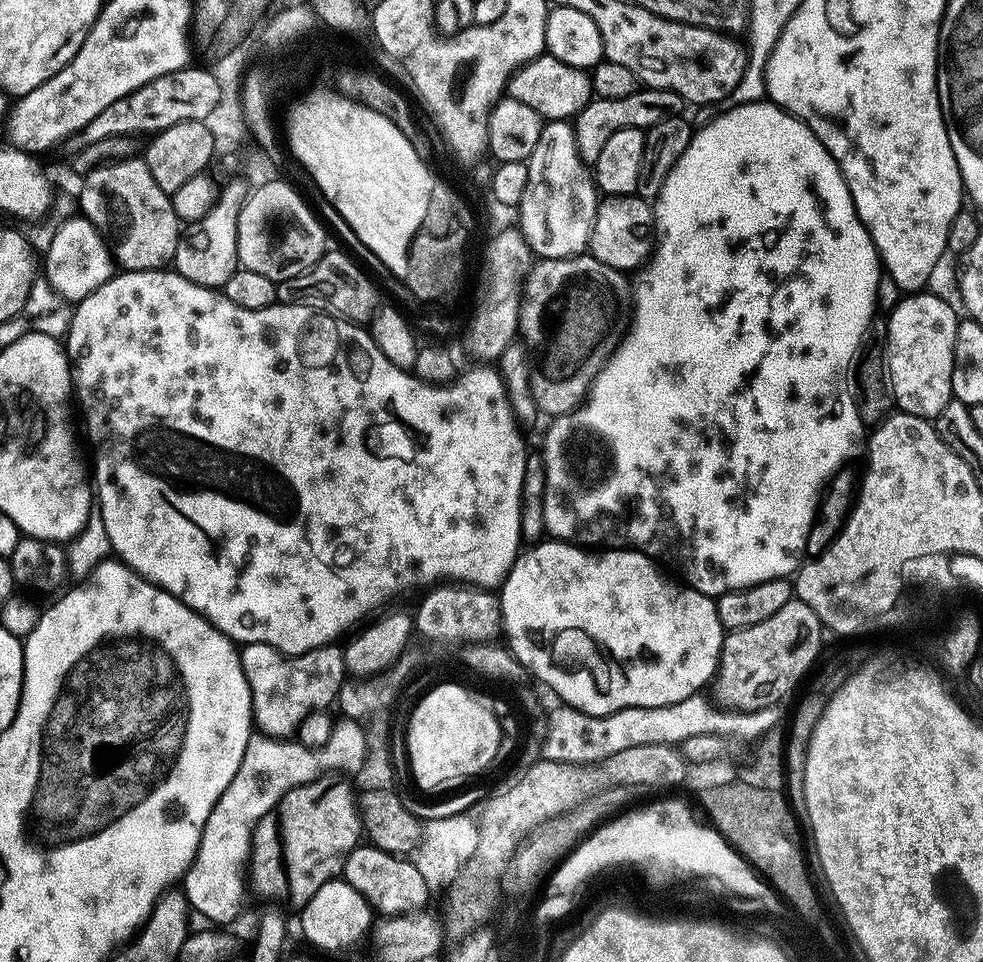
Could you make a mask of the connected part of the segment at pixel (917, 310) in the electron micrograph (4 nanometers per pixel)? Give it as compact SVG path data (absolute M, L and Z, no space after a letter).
M908 294L888 316L888 382L895 407L912 416L935 418L954 397L952 371L958 315L944 300L925 294Z

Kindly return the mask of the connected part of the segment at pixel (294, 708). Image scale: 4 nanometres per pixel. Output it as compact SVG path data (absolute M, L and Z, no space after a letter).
M335 643L304 652L301 656L285 656L274 646L265 644L245 644L240 653L240 665L252 688L255 727L265 736L291 737L295 733L292 731L311 712L335 705L340 688L346 683L344 648Z

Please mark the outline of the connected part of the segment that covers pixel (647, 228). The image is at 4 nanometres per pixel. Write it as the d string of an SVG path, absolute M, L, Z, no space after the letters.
M635 194L630 196L609 196L596 206L596 220L592 223L592 236L588 248L600 264L628 272L631 268L640 270L648 264L654 252L654 208L649 201Z

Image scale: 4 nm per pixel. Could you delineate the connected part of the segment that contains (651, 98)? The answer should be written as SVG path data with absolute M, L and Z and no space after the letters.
M645 87L643 90L626 94L626 98L593 98L574 117L576 144L580 148L580 157L584 159L585 164L595 165L598 154L602 154L602 146L606 146L606 141L610 139L610 134L623 128L646 130L666 118L681 115L685 111L683 108L686 108L685 100L677 92L669 92L667 88Z

